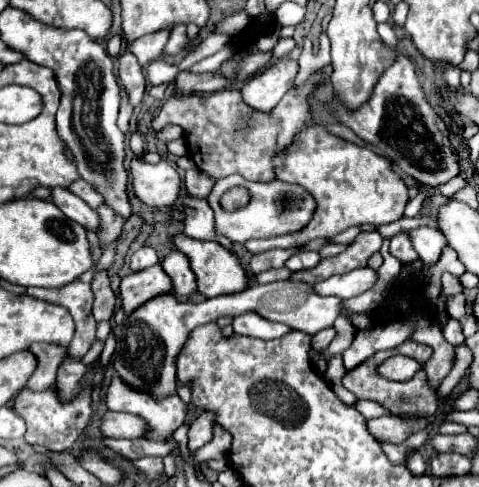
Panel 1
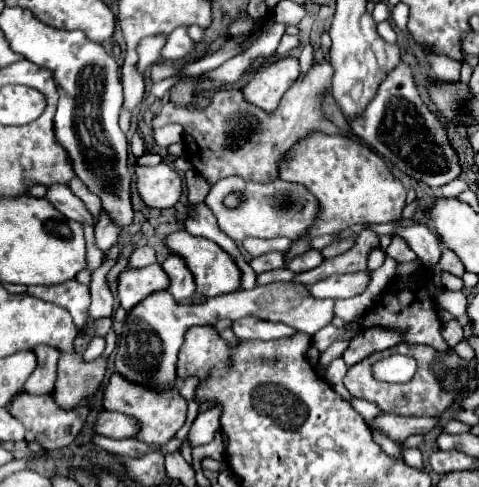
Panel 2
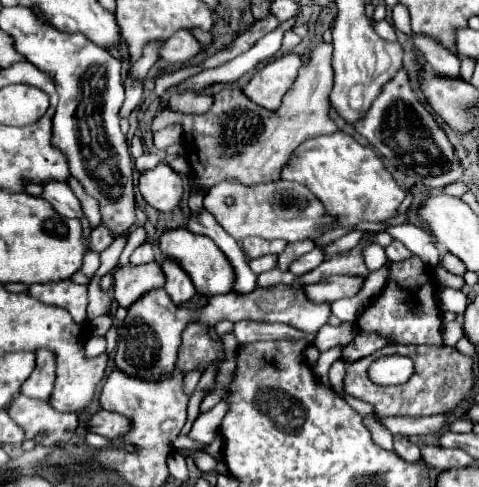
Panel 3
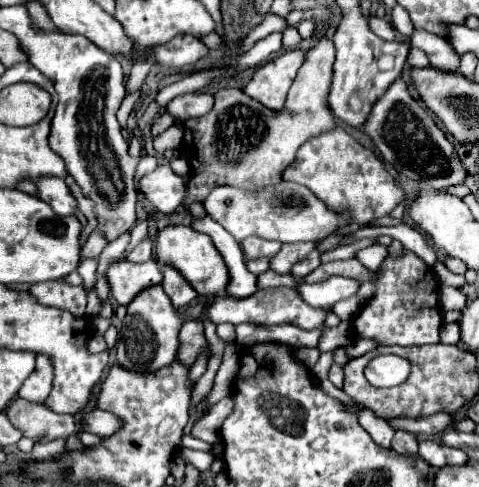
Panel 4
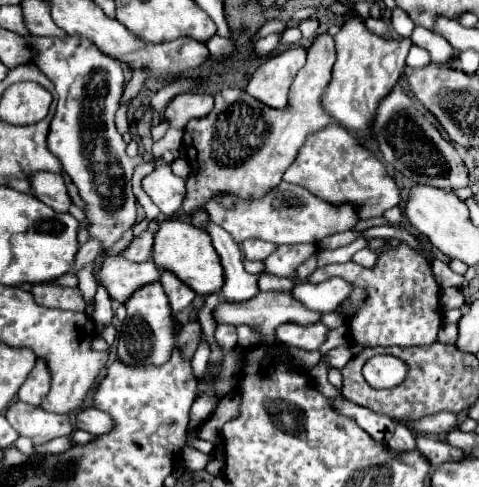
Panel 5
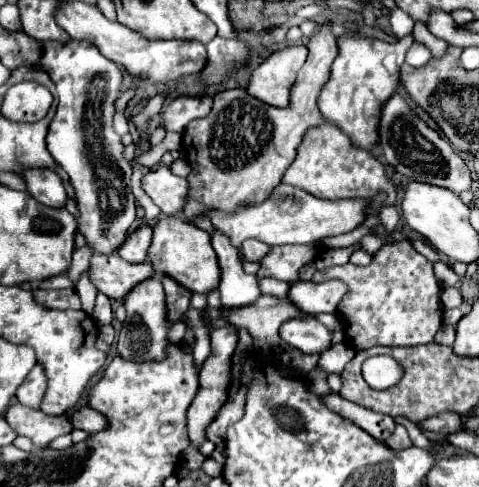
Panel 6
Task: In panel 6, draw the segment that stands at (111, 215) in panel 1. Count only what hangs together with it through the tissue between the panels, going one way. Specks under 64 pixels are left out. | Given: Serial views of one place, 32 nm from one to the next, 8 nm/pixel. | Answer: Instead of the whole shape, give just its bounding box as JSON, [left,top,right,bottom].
[68,246,92,284]

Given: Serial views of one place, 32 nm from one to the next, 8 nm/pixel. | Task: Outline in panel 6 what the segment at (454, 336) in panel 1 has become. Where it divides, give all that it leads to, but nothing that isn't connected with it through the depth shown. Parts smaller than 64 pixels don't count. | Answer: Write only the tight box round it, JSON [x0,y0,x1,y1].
[434,326,454,346]

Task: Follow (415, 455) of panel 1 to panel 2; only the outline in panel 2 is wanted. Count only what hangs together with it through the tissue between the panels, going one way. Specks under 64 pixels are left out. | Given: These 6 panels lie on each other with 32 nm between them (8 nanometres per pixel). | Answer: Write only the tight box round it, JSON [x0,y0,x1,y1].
[398,442,424,468]

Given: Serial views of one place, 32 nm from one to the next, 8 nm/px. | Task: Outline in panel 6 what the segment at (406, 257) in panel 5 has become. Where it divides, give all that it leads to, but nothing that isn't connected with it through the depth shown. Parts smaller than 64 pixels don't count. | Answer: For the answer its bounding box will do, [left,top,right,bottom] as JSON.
[312,240,442,350]

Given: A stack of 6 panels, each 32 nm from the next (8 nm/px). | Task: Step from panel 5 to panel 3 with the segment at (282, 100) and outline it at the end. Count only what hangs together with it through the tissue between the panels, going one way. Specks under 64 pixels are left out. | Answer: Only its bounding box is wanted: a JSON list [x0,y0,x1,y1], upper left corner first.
[244,52,302,110]

